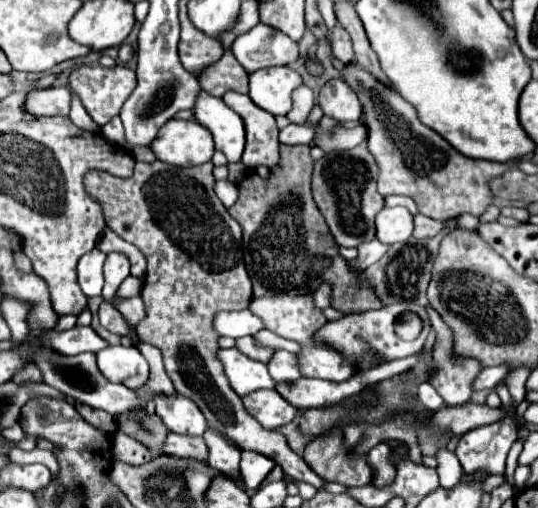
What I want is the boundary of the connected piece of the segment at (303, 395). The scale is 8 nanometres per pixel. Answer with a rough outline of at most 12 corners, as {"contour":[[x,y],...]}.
{"contour":[[380,366],[342,384],[300,378],[276,390],[296,408],[332,404],[380,382]]}

